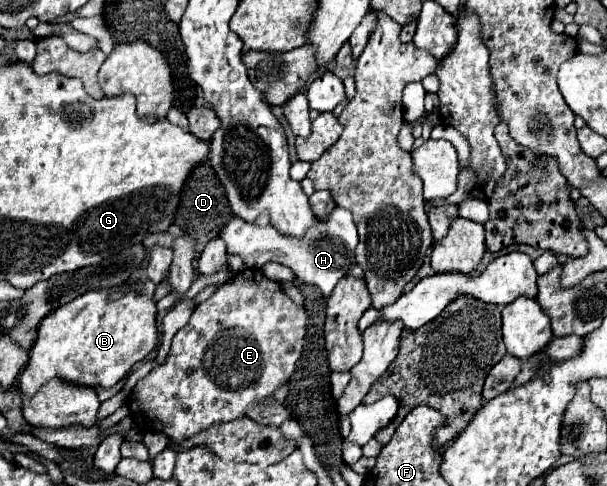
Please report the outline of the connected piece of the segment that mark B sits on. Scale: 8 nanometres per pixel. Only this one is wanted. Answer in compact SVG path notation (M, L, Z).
M142 280L130 284L126 294L116 300L110 300L110 290L86 292L46 316L30 350L30 360L18 376L18 390L32 396L56 376L92 388L112 388L118 384L158 342L154 290L156 286L150 280Z

